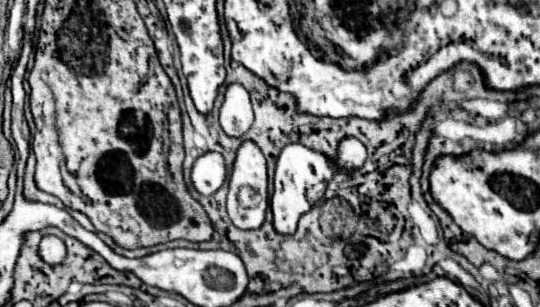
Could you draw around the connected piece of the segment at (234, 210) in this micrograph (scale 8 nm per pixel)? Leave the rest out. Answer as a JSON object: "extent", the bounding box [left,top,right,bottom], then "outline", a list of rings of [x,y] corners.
{"extent":[226,141,268,229],"outline":[[[242,141],[236,151],[232,175],[228,181],[228,199],[226,199],[228,215],[238,229],[258,229],[265,221],[268,209],[268,175],[266,175],[266,159],[264,155],[256,155],[254,143]]]}

